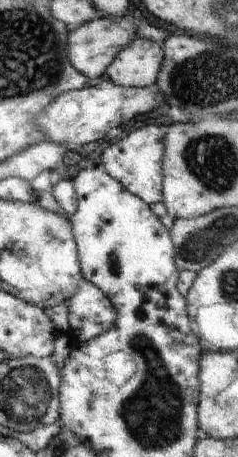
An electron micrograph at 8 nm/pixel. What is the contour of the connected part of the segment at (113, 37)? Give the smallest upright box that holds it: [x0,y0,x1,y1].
[66,17,137,79]

